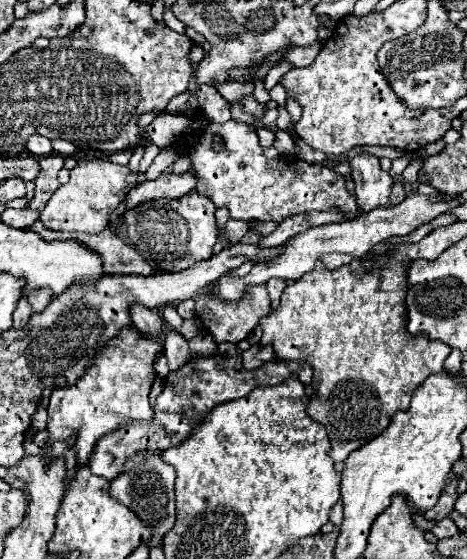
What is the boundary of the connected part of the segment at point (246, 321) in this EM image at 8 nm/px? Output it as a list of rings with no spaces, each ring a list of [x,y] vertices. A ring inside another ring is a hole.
[[[266,286],[248,288],[244,298],[238,300],[238,302],[220,302],[214,296],[208,296],[208,294],[200,294],[196,298],[196,316],[202,320],[204,328],[214,336],[216,342],[234,342],[234,344],[238,344],[240,340],[244,340],[258,326],[260,318],[268,316],[270,310],[272,310],[272,304],[270,304]]]

